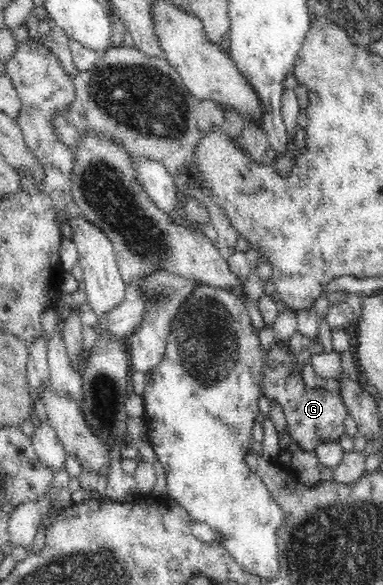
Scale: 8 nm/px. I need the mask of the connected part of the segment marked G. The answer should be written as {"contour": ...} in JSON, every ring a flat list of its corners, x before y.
{"contour":[[275,343,265,353,265,362,262,368,261,394,269,400,278,402,286,416,286,430,289,431,291,440,295,440,299,449,315,450,321,442,338,441,341,434,345,434,343,418,347,416,347,409,341,397,335,391,325,389,309,389,305,387,301,372,293,371,291,366,295,362,296,353,289,353,285,343]]}

